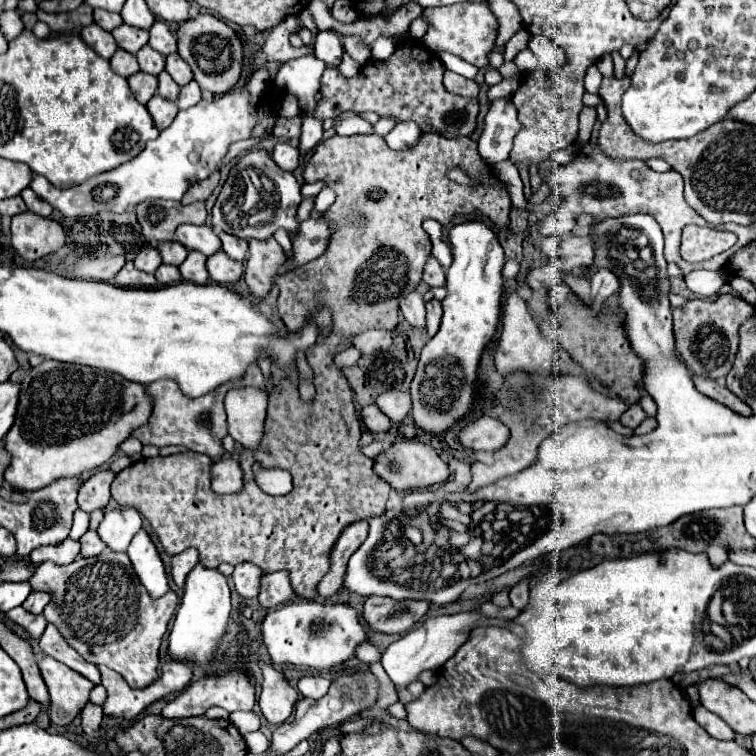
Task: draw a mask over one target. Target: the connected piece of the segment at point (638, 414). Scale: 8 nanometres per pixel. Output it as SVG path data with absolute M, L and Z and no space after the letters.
M634 403L634 405L630 405L630 407L622 413L620 423L626 425L626 427L630 427L630 429L636 429L636 427L646 419L646 417L647 415L642 411L642 407L640 407L638 403Z

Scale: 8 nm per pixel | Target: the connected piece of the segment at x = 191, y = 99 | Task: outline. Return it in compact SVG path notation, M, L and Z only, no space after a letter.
M190 81L188 85L184 85L180 89L180 97L178 97L178 107L180 109L186 109L186 107L192 107L200 101L200 87L196 81Z

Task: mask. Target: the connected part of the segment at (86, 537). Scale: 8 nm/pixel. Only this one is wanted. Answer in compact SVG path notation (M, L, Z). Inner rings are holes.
M86 531L82 537L80 537L80 555L82 557L94 557L98 553L102 553L102 549L106 547L100 539L98 539L98 533L96 531Z

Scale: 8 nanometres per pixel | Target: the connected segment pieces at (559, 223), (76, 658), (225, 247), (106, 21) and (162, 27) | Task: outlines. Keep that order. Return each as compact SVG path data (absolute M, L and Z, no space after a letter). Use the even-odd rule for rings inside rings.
M588 143L568 165L556 165L543 175L543 181L549 185L551 194L566 195L566 203L558 207L552 215L546 217L540 231L544 235L564 235L572 231L574 219L580 213L590 213L596 219L618 217L628 213L648 213L652 215L664 231L664 257L668 263L676 263L684 275L694 269L720 269L734 253L722 253L712 257L712 261L690 263L680 257L680 233L686 225L702 225L702 217L684 201L684 179L678 171L658 173L652 171L644 161L616 161L598 151L598 145Z
M48 625L48 627L46 627L46 631L42 633L42 637L40 637L38 643L40 643L40 649L42 649L46 655L50 655L50 657L54 657L56 661L68 665L70 669L82 673L82 675L84 675L86 679L90 679L94 685L100 683L98 669L96 669L92 663L88 663L86 659L82 659L82 655L70 647L70 645L66 643L66 639L58 633L58 629L56 629L54 625Z
M220 233L220 241L222 241L222 251L236 259L236 261L244 261L246 257L246 251L248 251L248 241L246 239L240 239L240 237L234 237L230 233Z
M94 9L94 23L100 25L102 29L106 29L106 31L112 31L118 25L122 25L122 17L120 17L120 13L110 13L110 11L104 11L104 9Z
M156 21L152 27L150 27L150 39L148 39L148 45L152 49L156 49L158 53L162 55L168 55L168 53L176 53L176 39L174 39L174 33L168 29L168 25L164 21Z

